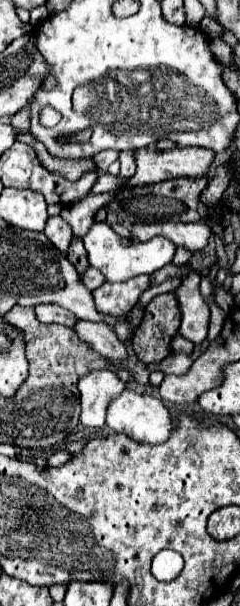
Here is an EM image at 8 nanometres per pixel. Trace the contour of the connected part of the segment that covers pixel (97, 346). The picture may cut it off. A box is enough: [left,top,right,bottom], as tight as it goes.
[74,320,132,382]

